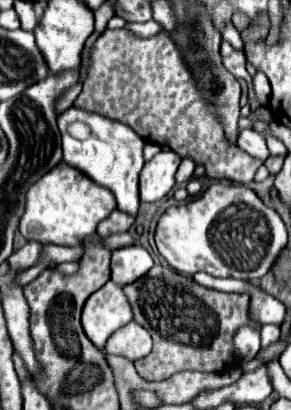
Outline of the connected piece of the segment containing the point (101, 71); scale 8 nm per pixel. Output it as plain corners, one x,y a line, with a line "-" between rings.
124,28
102,32
90,50
90,64
84,88
80,96
74,100
74,106
122,122
130,126
138,136
142,136
142,140
154,144
166,144
180,158
192,158
194,164
202,164
208,178
218,178
218,180
226,178
238,184
248,184
254,180
254,174
260,168
260,162
258,164
254,162
256,158
248,156
246,152
240,152
236,144
230,144
224,138
222,126
218,118
212,114
214,108
200,98
200,92
194,86
194,80
180,56
180,50
176,48
176,44
172,44
172,38
164,30
146,40
136,38

